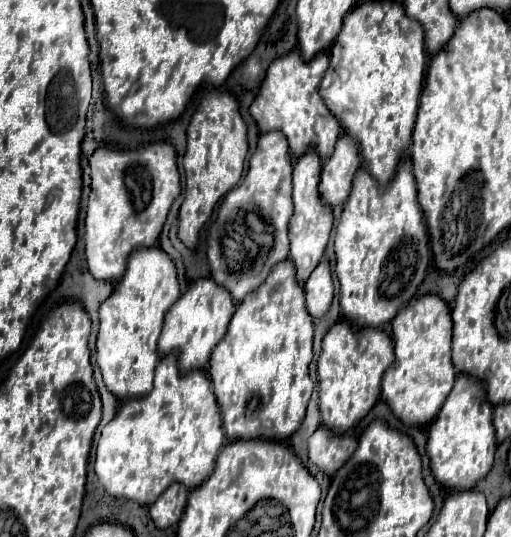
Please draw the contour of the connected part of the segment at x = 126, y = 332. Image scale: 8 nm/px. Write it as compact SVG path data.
M158 246L136 248L128 258L124 278L100 306L100 330L96 338L98 366L106 388L120 400L142 398L152 390L152 378L160 354L156 350L164 316L180 296L172 258Z

